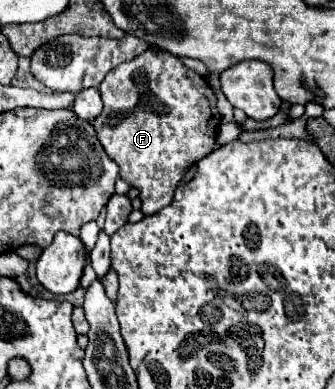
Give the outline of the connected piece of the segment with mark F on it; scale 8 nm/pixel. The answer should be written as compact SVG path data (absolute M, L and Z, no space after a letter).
M147 48L135 60L123 62L113 68L99 86L103 98L103 112L95 118L93 126L103 150L117 162L119 178L129 182L139 190L143 202L141 212L155 214L173 200L173 192L191 164L201 160L213 150L215 132L219 128L221 116L215 108L215 96L207 82L193 70L189 70L181 58L165 52Z

